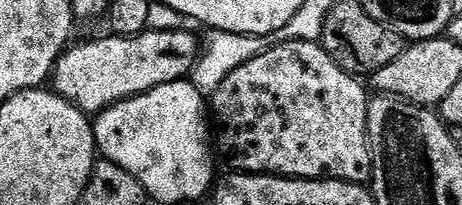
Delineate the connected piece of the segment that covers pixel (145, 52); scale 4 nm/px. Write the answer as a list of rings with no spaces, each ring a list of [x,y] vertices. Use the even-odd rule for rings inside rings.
[[[184,27],[158,32],[146,30],[138,36],[102,36],[102,40],[74,43],[66,48],[53,67],[52,91],[86,114],[107,110],[112,104],[155,90],[155,86],[186,79],[199,55],[199,40]]]

